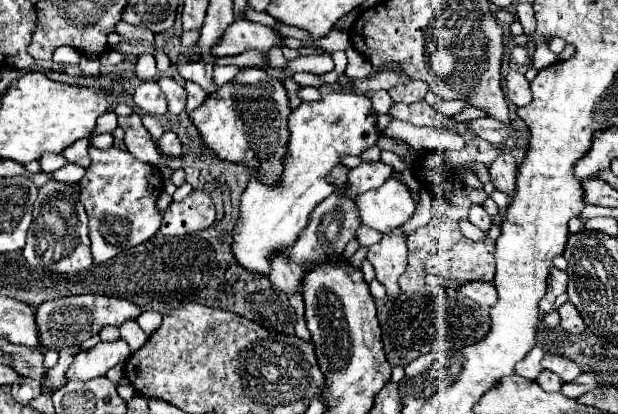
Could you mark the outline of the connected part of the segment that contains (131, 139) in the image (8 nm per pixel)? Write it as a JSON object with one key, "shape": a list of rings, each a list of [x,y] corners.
{"shape":[[[131,113],[129,117],[117,117],[119,127],[125,131],[125,147],[139,159],[149,165],[157,165],[161,159],[169,161],[169,169],[181,169],[181,157],[165,157],[159,153],[157,143],[151,141],[147,129],[141,125],[141,117],[137,113]]]}

